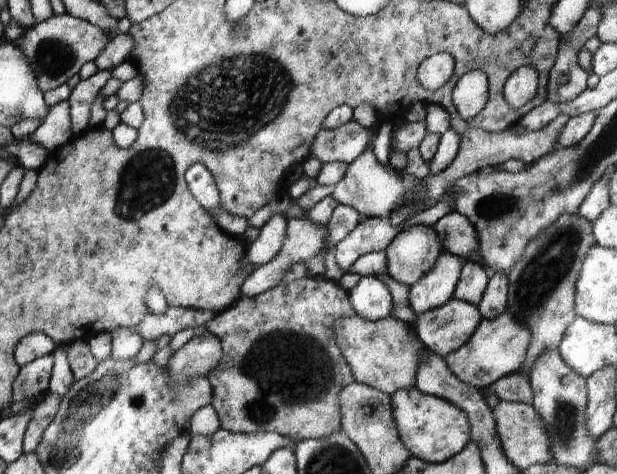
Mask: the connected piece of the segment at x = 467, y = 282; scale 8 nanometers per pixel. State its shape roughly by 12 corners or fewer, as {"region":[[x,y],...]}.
{"region":[[464,260],[454,297],[479,306],[489,280],[483,265]]}

